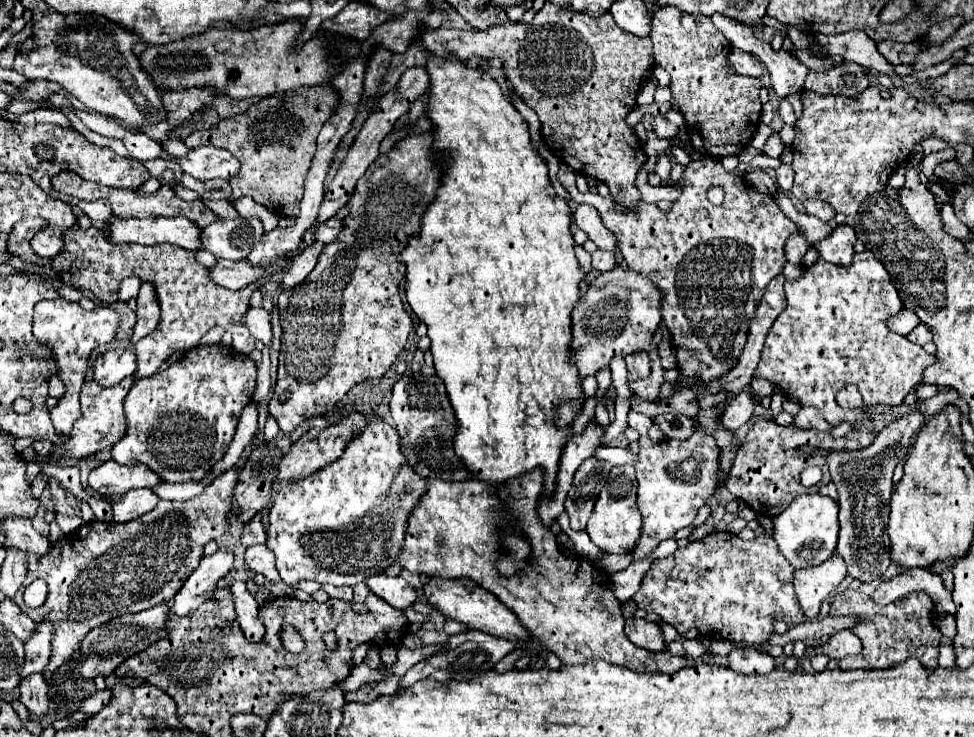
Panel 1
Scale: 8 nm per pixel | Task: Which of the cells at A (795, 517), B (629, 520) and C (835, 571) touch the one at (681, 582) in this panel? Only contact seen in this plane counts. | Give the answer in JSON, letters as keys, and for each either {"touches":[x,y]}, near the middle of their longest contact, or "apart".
{"A":{"touches":[782,553]},"B":"apart","C":{"touches":[796,596]}}

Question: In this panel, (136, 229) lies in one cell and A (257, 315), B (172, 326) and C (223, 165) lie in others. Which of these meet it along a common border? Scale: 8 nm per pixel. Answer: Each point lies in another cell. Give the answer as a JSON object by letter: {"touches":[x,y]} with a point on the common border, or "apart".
{"A":"apart","B":{"touches":[147,245]},"C":"apart"}

